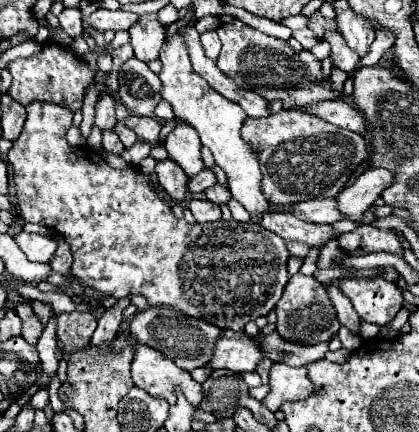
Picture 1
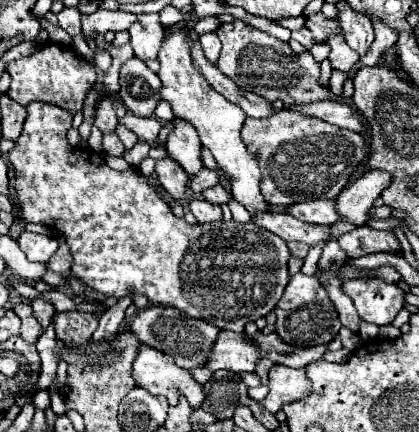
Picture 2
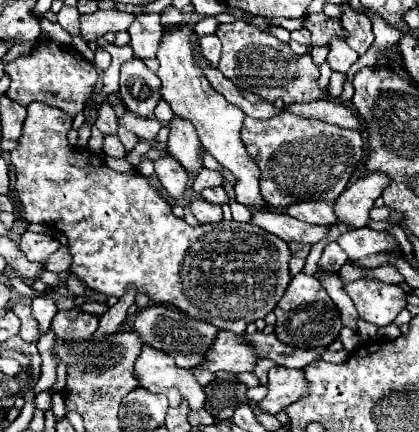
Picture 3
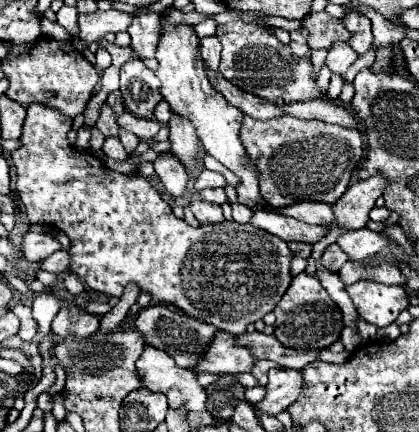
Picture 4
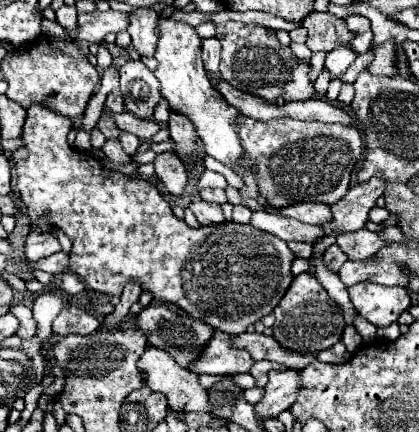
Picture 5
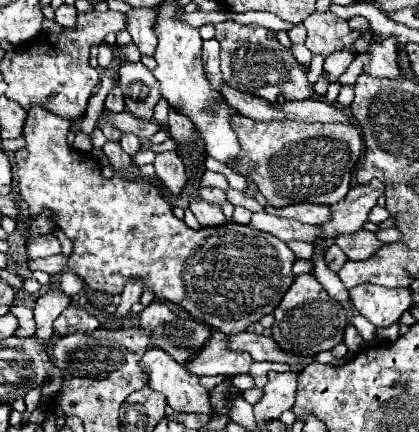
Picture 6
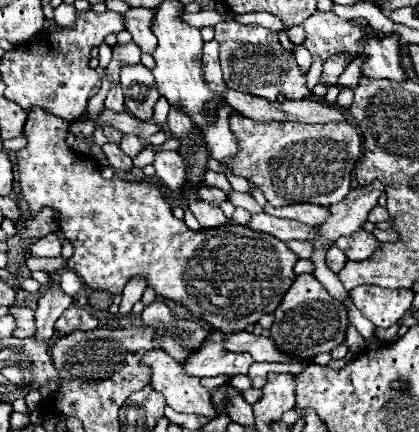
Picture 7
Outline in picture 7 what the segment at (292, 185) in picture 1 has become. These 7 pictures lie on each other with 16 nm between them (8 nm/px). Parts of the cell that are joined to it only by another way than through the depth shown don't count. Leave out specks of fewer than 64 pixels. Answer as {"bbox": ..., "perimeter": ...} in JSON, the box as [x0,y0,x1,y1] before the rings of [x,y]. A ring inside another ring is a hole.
{"bbox":[230,114,362,206],"perimeter":[[[234,114],[232,130],[238,136],[240,156],[230,170],[250,178],[272,206],[312,202],[332,206],[350,190],[352,170],[362,154],[362,138],[348,122],[304,124],[304,122],[256,122]]]}

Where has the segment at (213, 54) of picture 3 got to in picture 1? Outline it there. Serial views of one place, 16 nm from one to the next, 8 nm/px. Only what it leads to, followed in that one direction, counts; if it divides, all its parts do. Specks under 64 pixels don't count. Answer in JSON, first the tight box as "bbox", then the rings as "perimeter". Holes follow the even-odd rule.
{"bbox":[200,30,220,60],"perimeter":[[[206,30],[206,32],[200,34],[200,38],[202,38],[202,46],[204,46],[206,56],[216,60],[218,54],[220,54],[220,38],[218,38],[216,30]]]}

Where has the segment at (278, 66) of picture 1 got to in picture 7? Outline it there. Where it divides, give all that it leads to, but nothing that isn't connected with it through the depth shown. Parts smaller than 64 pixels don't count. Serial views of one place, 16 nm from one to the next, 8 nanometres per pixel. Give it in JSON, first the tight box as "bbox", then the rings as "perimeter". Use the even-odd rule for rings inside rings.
{"bbox":[214,18,314,102],"perimeter":[[[232,18],[218,22],[214,30],[214,38],[220,42],[220,66],[224,72],[226,86],[266,98],[270,102],[274,102],[278,94],[284,94],[286,100],[304,100],[314,96],[314,92],[306,86],[306,74],[300,72],[294,54],[290,50],[284,50],[282,44],[276,40],[276,32],[256,24],[246,26]]]}

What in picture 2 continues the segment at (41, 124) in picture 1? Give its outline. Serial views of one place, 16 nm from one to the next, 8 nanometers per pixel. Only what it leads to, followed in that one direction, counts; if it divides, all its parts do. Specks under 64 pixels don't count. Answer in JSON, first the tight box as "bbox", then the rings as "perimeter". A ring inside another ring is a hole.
{"bbox":[8,102,290,332],"perimeter":[[[32,102],[26,106],[28,116],[16,146],[8,152],[14,166],[16,198],[26,222],[38,222],[56,230],[66,238],[74,256],[72,276],[82,284],[106,296],[122,298],[128,294],[144,294],[152,306],[174,306],[180,312],[216,324],[220,330],[244,332],[244,326],[274,310],[276,302],[290,280],[290,252],[284,240],[264,232],[252,222],[216,222],[216,224],[186,224],[172,214],[170,206],[158,196],[150,178],[136,166],[128,170],[112,170],[90,148],[74,148],[66,144],[66,132],[72,126],[72,114],[56,104]]]}

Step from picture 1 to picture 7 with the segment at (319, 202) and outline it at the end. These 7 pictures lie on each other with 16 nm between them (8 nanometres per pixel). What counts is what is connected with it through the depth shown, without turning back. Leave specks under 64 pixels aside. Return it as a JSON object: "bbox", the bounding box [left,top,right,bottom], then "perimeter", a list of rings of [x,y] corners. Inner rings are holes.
{"bbox":[264,202,328,226],"perimeter":[[[304,202],[304,204],[290,204],[290,206],[282,206],[282,208],[274,208],[274,206],[266,204],[264,212],[270,212],[270,214],[280,216],[280,218],[298,220],[298,222],[310,224],[310,226],[320,226],[328,218],[328,208],[326,206],[308,204],[308,202]]]}

